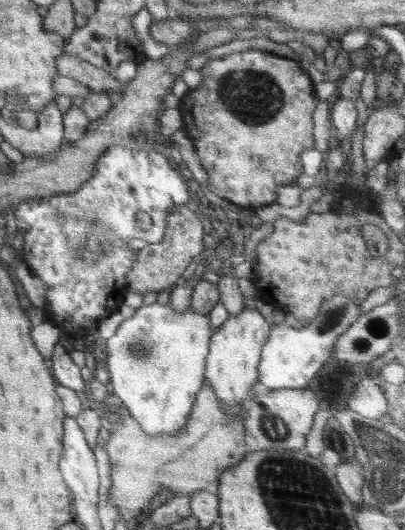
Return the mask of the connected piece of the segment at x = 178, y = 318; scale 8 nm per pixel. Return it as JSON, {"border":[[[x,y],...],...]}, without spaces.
{"border":[[[154,302],[138,307],[134,317],[118,326],[115,335],[103,342],[106,360],[104,365],[109,373],[111,398],[119,402],[130,415],[140,423],[148,435],[176,435],[188,421],[194,401],[205,381],[206,356],[213,330],[210,319],[188,307],[184,313],[176,313],[170,303]]]}

